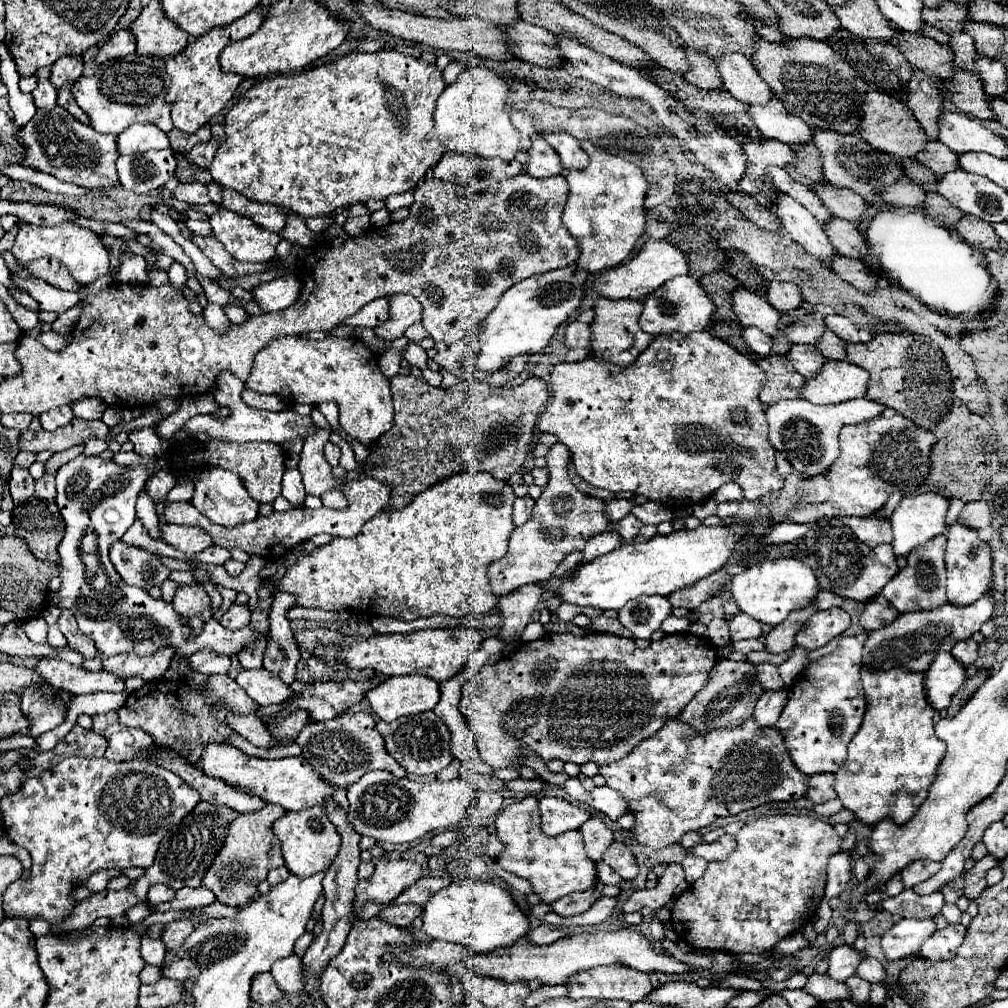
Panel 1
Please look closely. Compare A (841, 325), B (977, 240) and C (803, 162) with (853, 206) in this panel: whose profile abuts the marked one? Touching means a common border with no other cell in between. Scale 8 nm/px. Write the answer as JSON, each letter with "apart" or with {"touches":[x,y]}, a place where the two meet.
{"A":"apart","B":"apart","C":{"touches":[816,182]}}

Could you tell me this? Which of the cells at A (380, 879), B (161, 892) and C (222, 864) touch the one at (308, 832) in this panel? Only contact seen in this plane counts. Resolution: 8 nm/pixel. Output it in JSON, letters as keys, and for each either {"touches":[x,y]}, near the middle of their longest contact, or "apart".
{"A":"apart","B":"apart","C":{"touches":[278,838]}}

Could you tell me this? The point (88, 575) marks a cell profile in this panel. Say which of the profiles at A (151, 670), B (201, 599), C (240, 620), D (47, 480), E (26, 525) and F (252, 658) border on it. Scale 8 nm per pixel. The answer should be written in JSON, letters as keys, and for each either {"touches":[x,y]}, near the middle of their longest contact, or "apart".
{"A":{"touches":[141,655]},"B":{"touches":[174,610]},"C":{"touches":[231,629]},"D":{"touches":[55,488]},"E":{"touches":[63,531]},"F":{"touches":[248,646]}}

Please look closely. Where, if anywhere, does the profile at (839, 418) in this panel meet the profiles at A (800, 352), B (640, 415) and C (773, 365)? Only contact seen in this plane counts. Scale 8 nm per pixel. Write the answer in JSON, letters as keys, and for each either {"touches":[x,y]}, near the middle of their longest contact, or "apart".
{"A":"apart","B":{"touches":[767,427]},"C":{"touches":[782,399]}}

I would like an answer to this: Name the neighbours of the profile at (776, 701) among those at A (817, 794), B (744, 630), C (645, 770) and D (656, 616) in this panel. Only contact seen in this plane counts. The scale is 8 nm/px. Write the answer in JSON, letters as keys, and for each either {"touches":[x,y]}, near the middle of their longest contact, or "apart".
{"A":"apart","B":"apart","C":{"touches":[759,723]},"D":"apart"}

